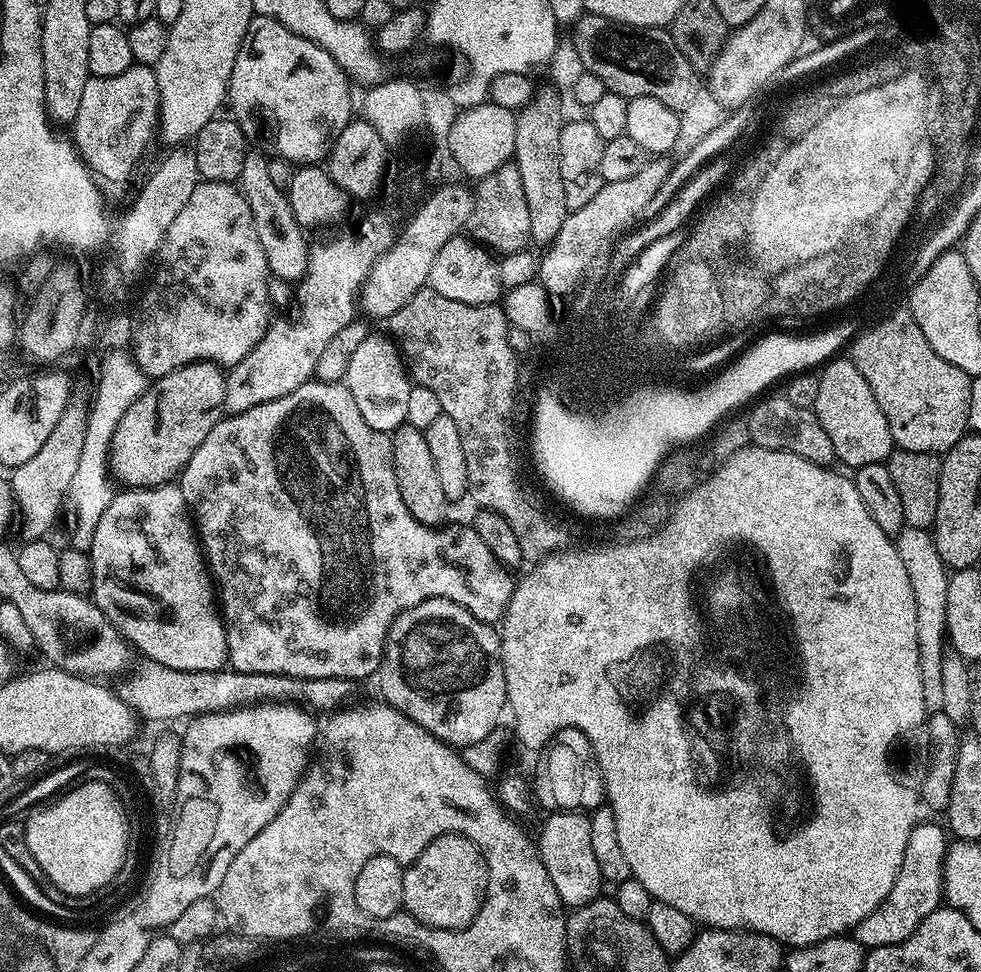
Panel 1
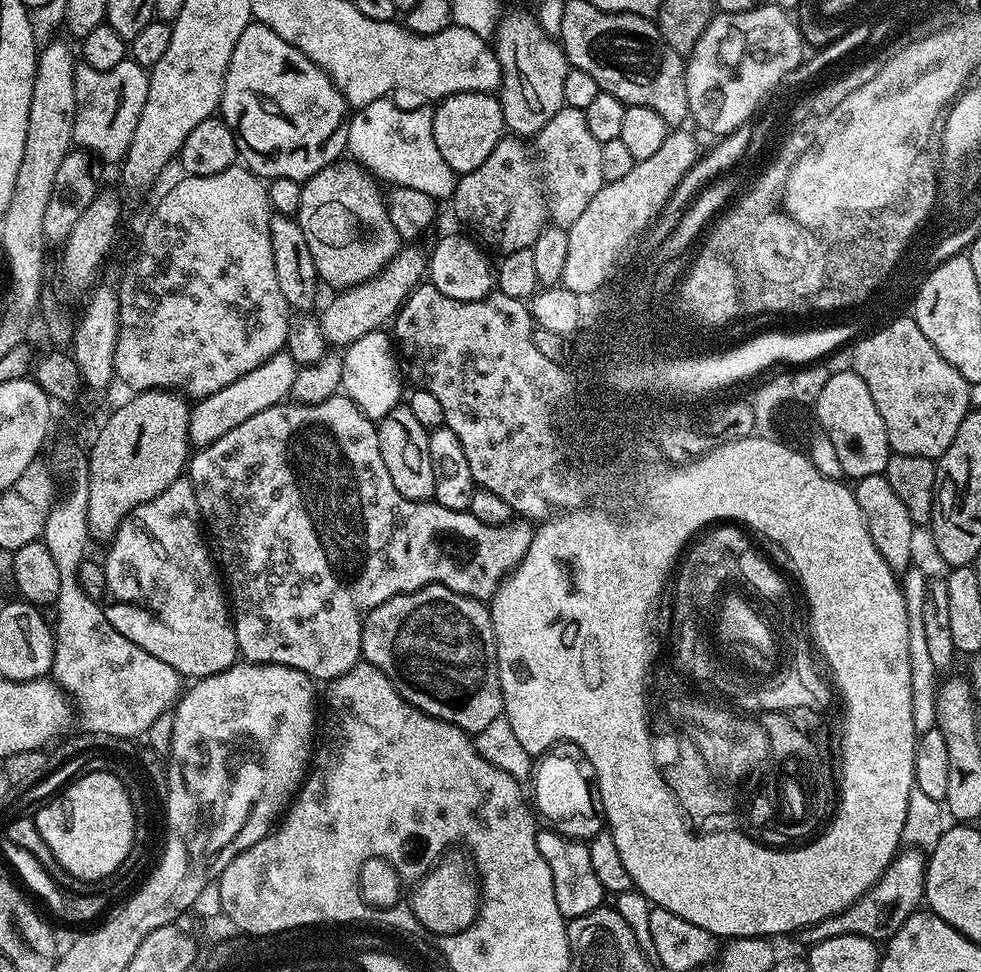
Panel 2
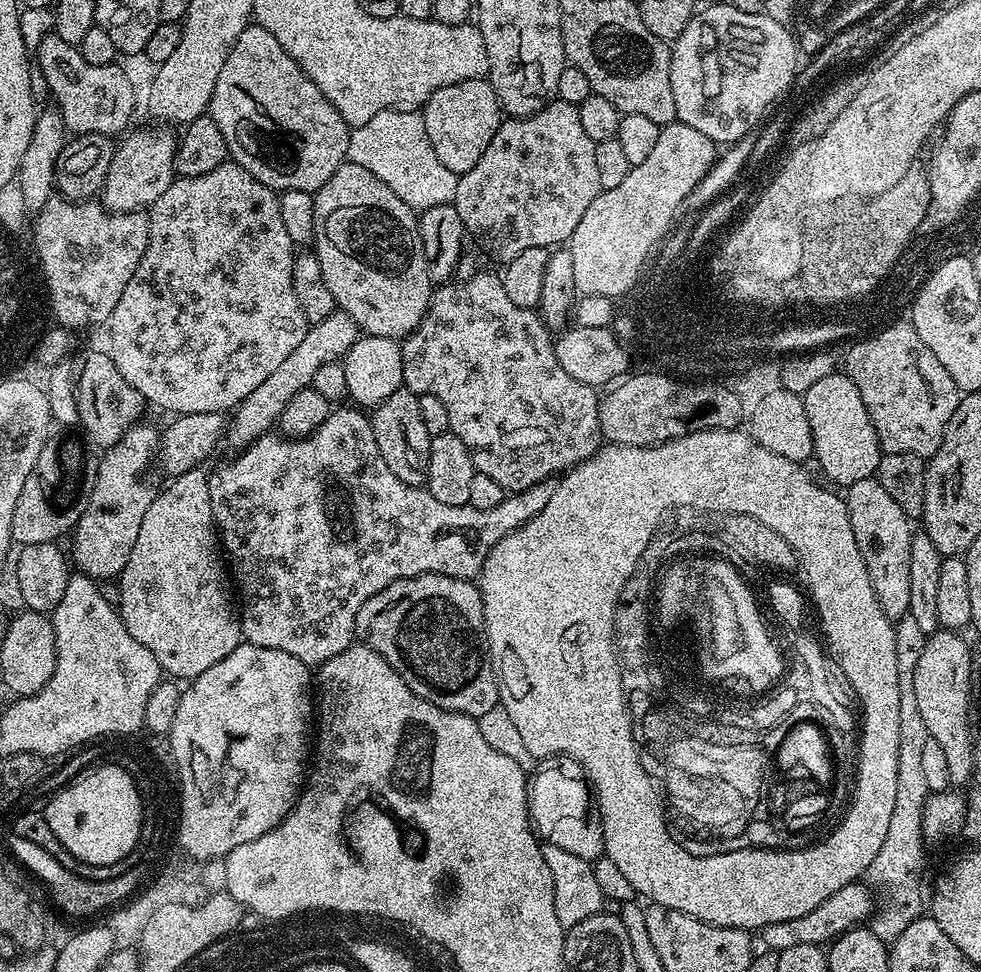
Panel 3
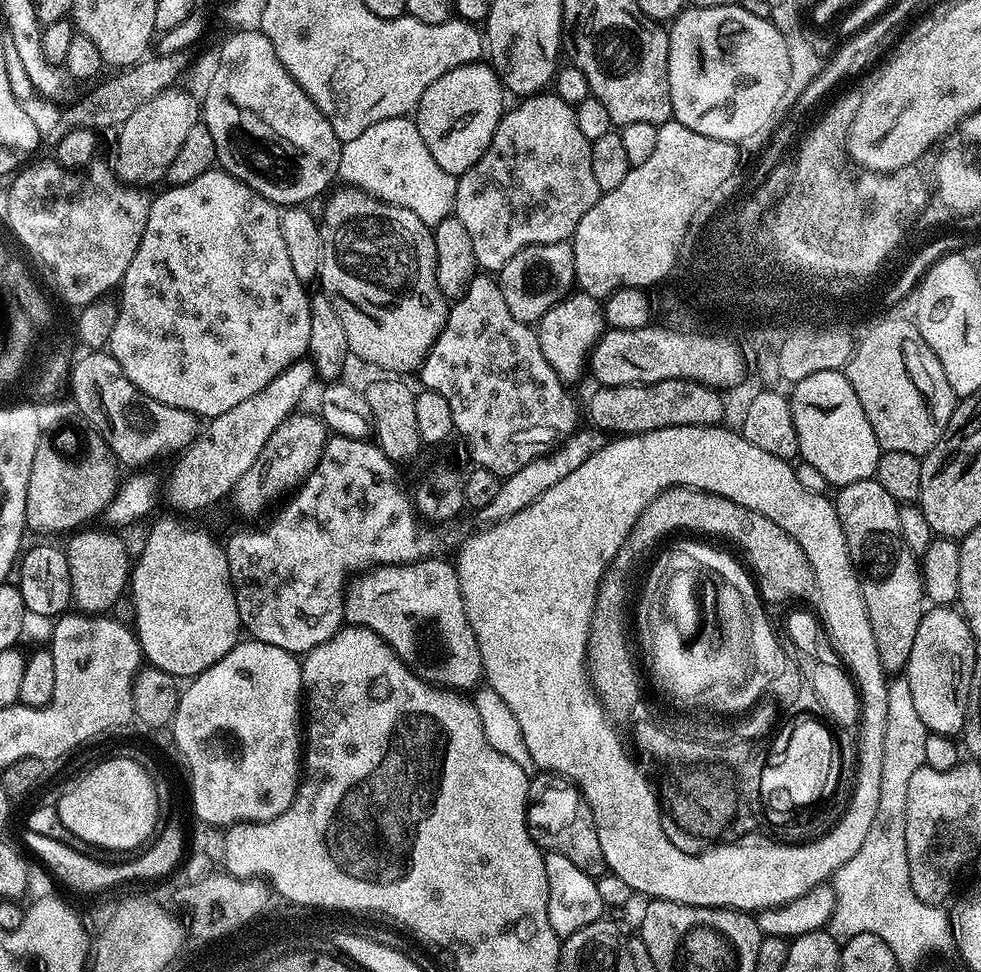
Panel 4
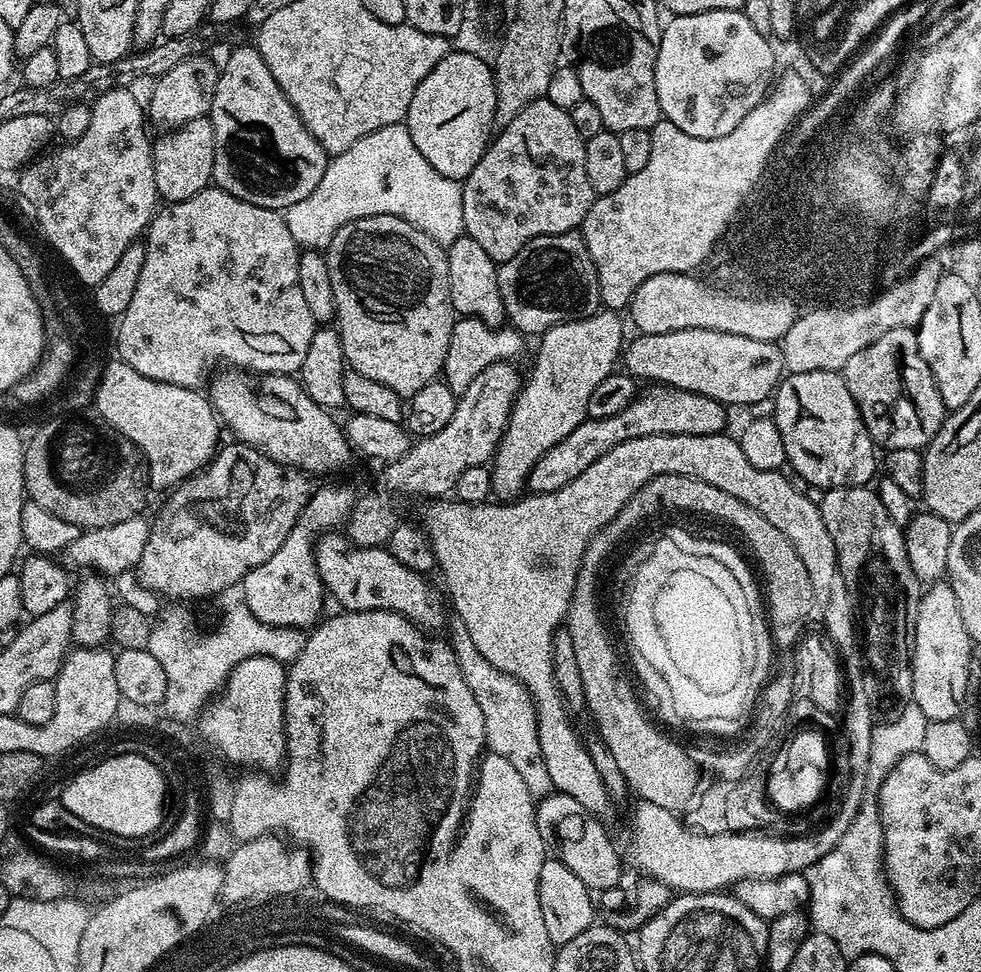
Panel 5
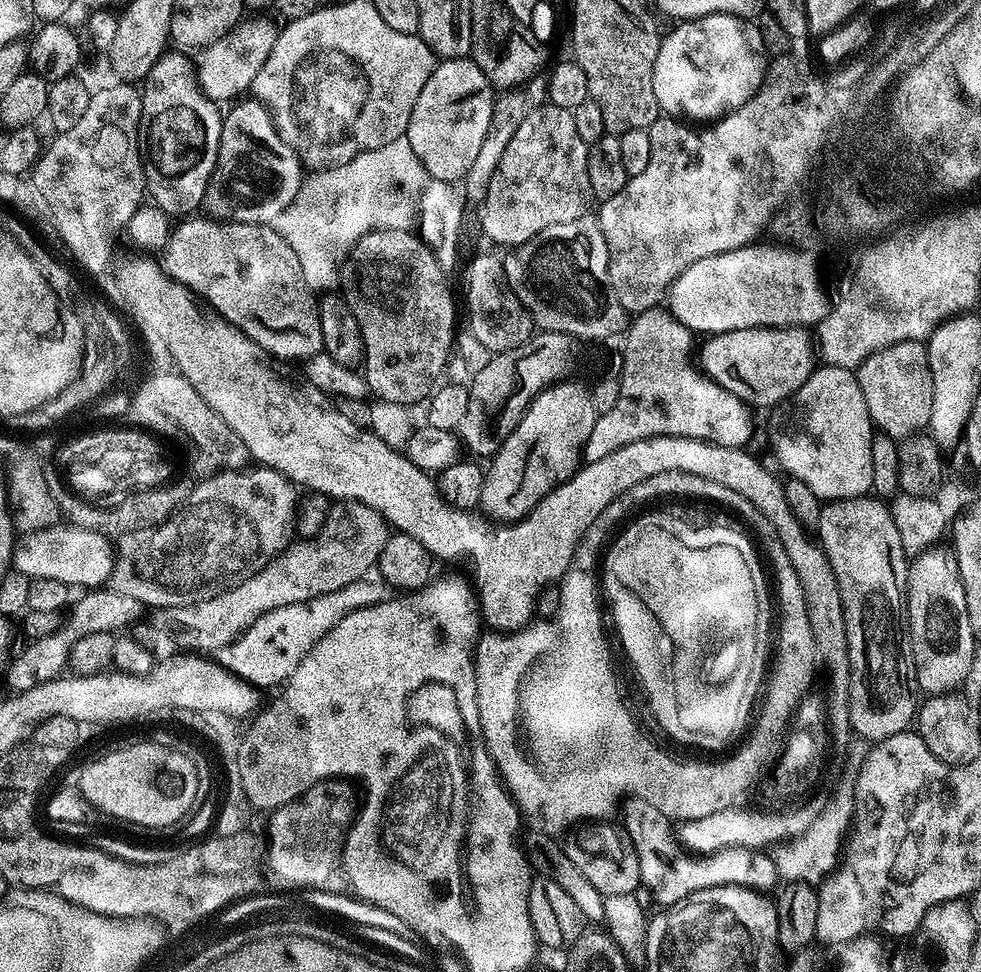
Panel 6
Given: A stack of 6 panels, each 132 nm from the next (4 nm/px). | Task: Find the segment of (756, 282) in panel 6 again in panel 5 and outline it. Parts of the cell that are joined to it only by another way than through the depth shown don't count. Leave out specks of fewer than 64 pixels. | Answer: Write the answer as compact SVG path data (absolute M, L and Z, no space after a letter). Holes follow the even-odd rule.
M682 273L654 274L642 282L632 295L630 313L636 323L636 332L646 336L657 336L674 330L687 328L710 328L715 332L742 334L746 338L779 341L790 330L798 317L797 305L793 302L743 303L732 302L727 296L711 292L698 286L696 277Z

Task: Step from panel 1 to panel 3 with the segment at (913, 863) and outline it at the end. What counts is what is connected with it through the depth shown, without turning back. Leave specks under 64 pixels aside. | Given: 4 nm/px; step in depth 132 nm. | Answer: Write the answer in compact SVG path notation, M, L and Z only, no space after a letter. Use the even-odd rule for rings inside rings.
M857 882L842 886L835 894L830 894L826 902L814 906L810 914L802 914L802 918L790 918L790 922L770 922L770 926L759 929L758 940L769 952L779 954L784 950L792 949L794 946L811 945L827 946L843 932L848 932L854 927L863 925L871 917L874 911L874 892L867 883Z

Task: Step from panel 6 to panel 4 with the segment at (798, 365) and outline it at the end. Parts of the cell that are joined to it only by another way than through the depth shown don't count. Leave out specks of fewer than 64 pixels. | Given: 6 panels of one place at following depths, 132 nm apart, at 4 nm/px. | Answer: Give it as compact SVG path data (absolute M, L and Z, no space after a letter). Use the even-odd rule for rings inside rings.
M608 328L597 341L590 357L590 376L600 386L626 386L627 384L653 384L663 380L693 380L711 388L714 384L729 383L736 386L736 377L744 375L746 357L740 353L735 339L724 334L709 334L703 330L681 330L674 328Z

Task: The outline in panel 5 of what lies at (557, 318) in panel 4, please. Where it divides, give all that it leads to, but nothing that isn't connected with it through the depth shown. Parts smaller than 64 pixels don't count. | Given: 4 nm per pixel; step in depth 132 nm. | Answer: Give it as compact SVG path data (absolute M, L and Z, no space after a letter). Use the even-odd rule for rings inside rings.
M601 310L585 320L571 320L548 329L539 337L540 353L536 356L536 365L532 368L532 377L527 377L516 397L512 411L508 415L508 424L504 435L496 448L495 455L490 461L492 469L492 491L500 498L516 498L525 491L530 470L554 446L558 446L585 420L589 419L588 407L590 394L594 394L594 386L602 382L602 378L609 376L617 367L622 356L622 349L626 344L624 324L619 320L617 313L612 310Z

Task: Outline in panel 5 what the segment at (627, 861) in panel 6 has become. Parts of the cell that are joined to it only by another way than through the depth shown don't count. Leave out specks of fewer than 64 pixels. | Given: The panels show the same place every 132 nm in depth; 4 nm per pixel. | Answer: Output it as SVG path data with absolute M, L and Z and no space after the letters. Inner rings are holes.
M552 794L536 804L536 825L545 845L555 859L574 870L578 878L593 893L599 894L608 888L617 887L620 881L620 852L612 841L612 836L600 825L601 821L574 798L563 794Z

